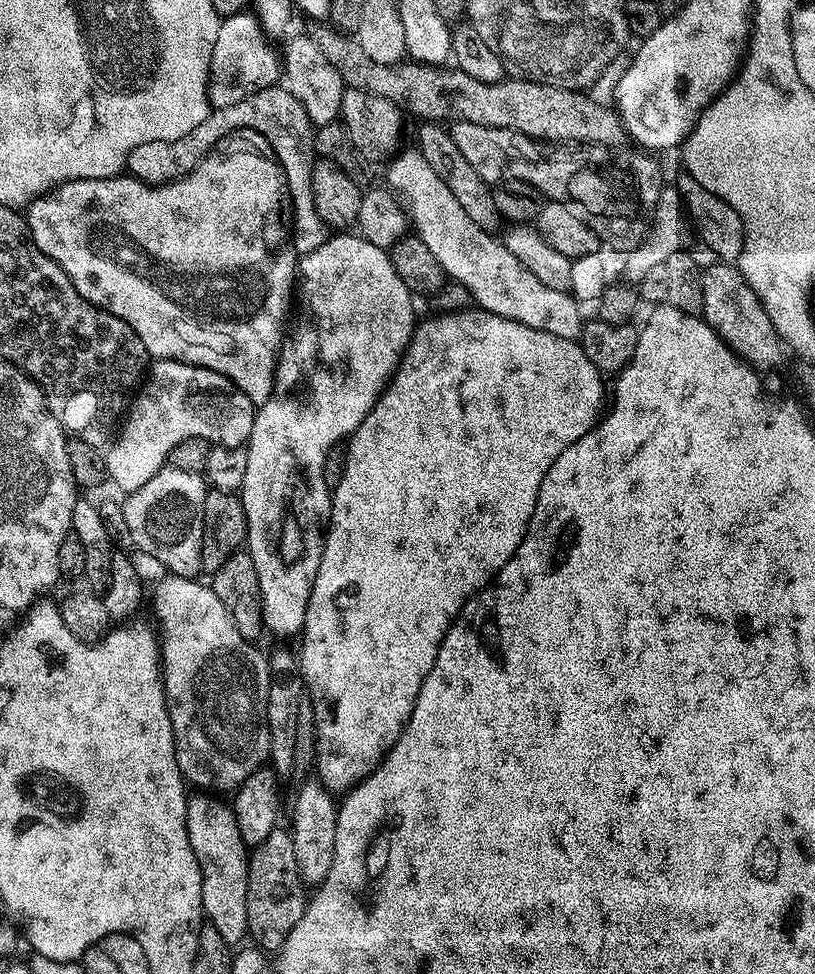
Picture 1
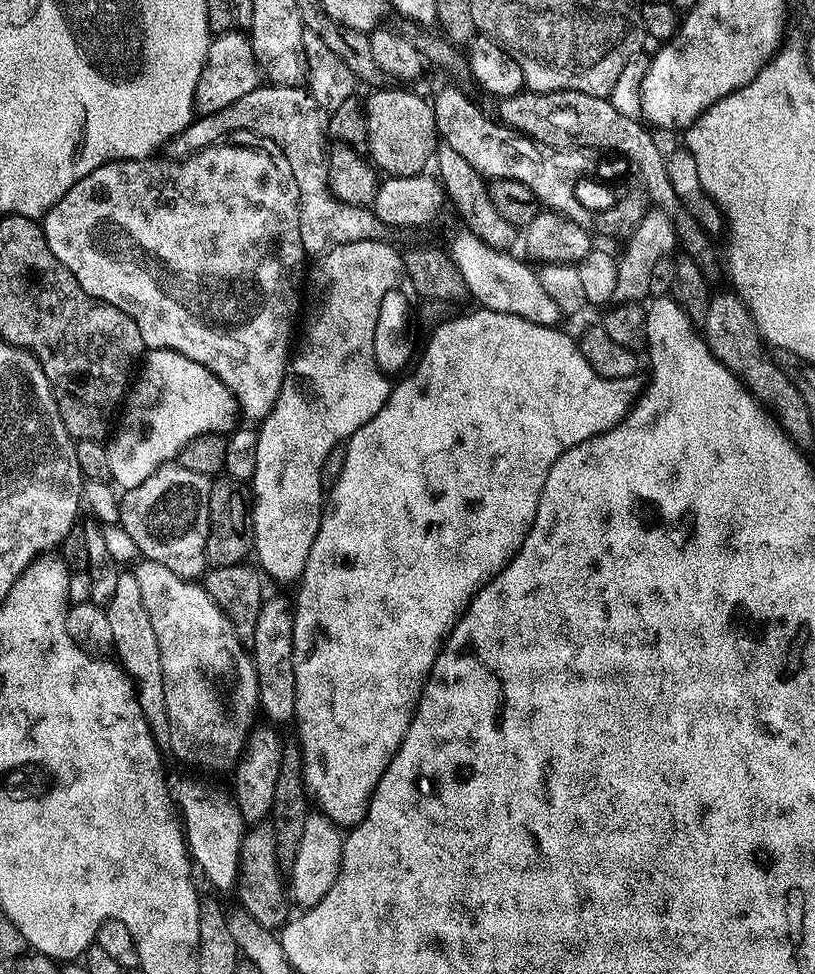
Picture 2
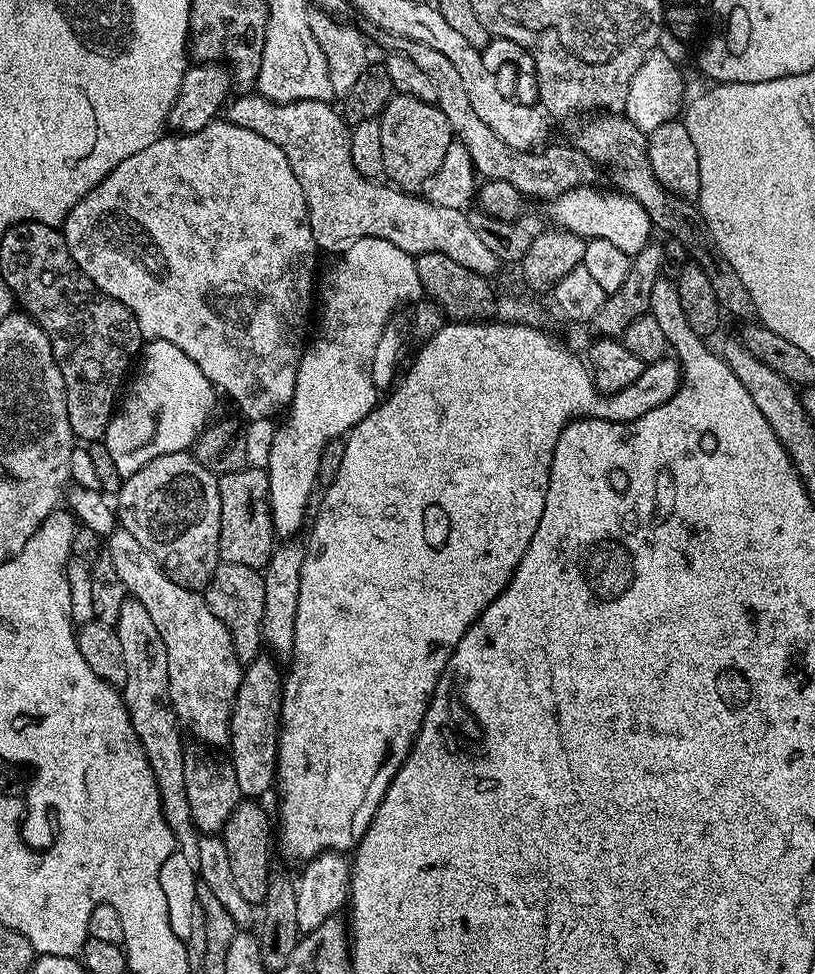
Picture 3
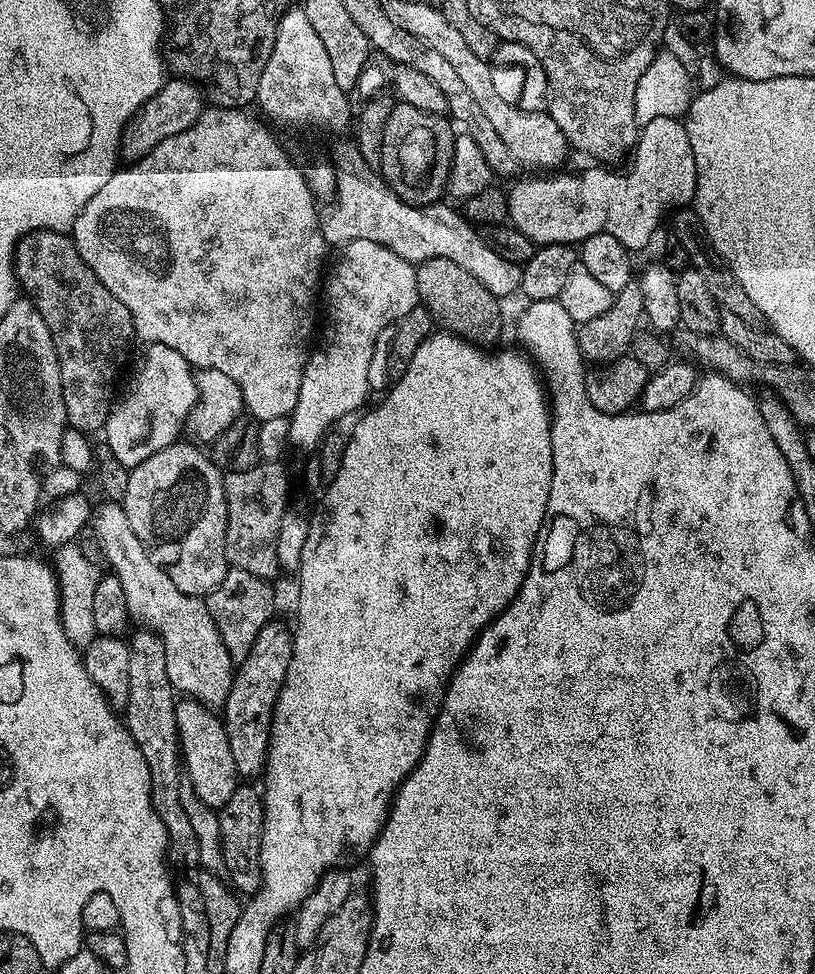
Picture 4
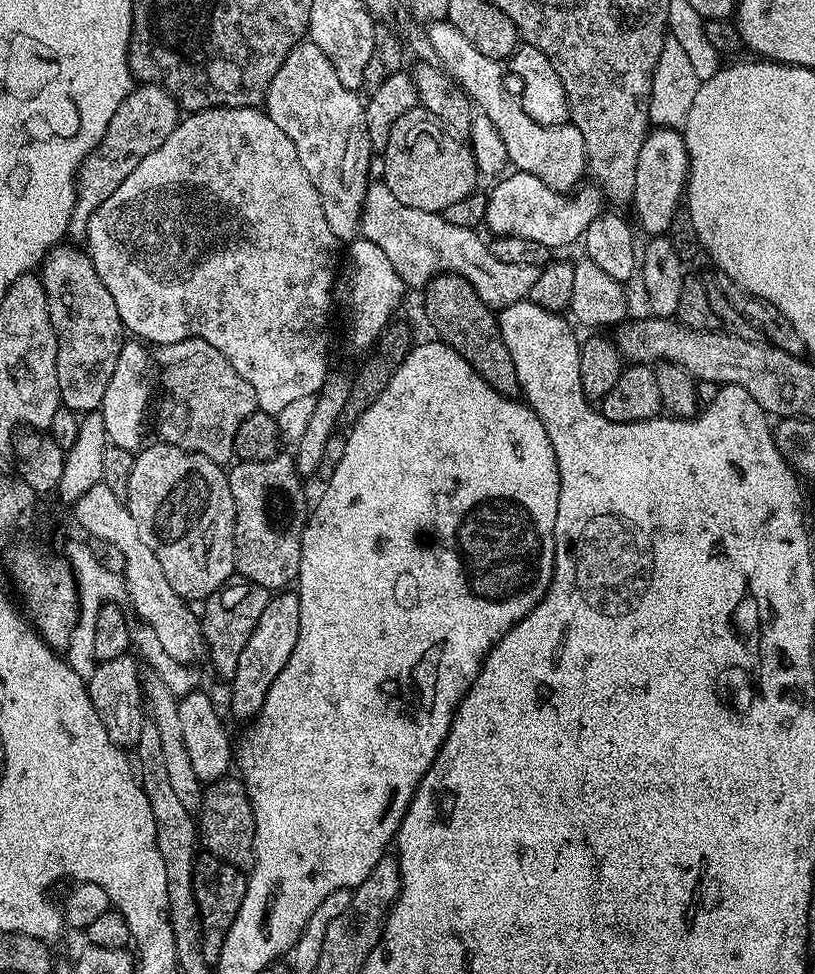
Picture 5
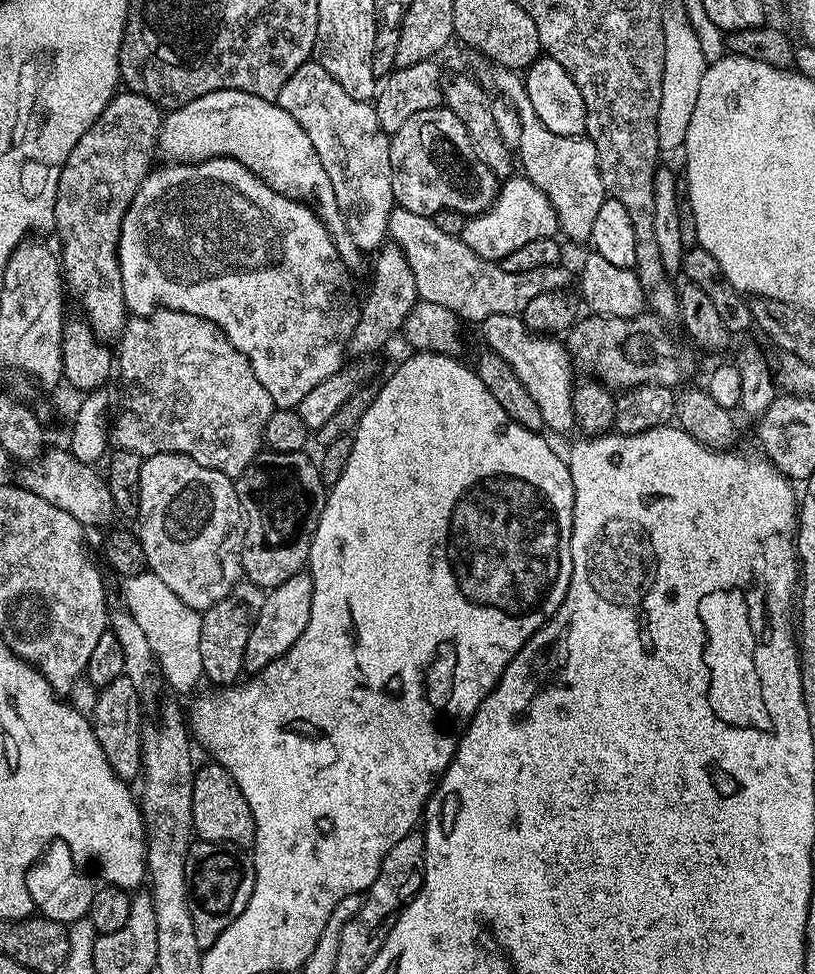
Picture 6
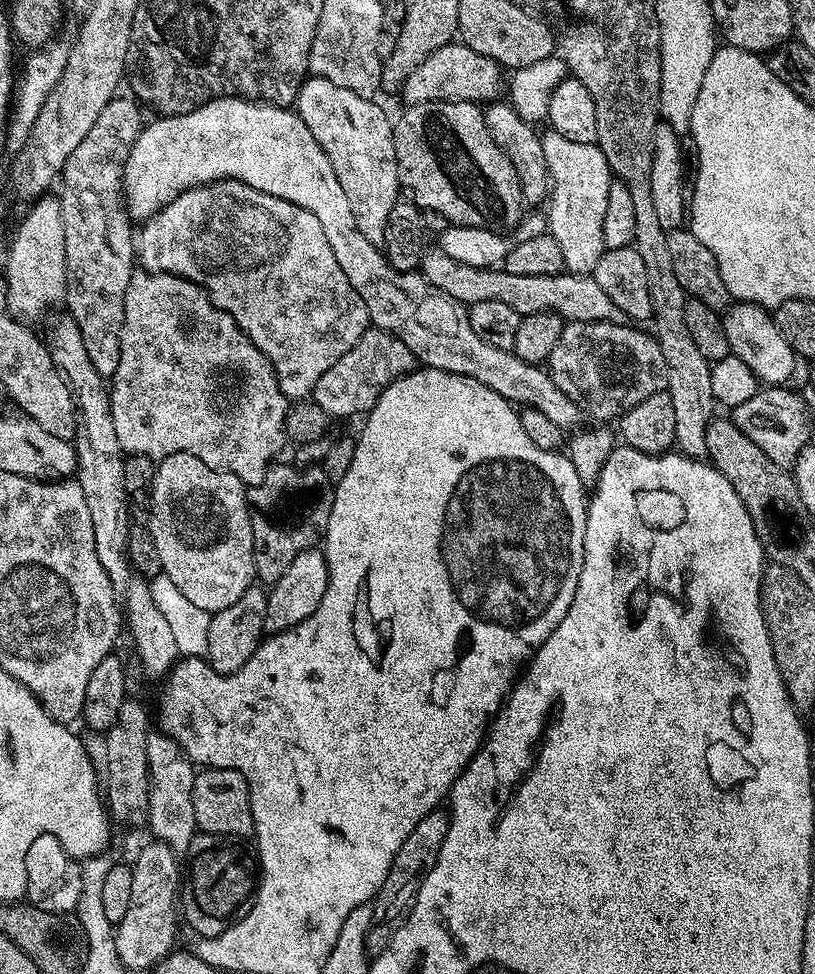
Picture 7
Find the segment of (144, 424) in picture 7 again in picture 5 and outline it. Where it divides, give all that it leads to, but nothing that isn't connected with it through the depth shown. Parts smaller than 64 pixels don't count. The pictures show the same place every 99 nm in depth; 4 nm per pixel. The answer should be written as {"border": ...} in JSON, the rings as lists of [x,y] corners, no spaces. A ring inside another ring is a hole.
{"border":[[[190,339],[161,344],[155,349],[154,360],[158,365],[159,375],[160,372],[164,375],[164,397],[161,398],[160,405],[158,400],[154,408],[156,432],[160,435],[157,437],[163,443],[173,444],[187,452],[197,452],[199,456],[205,456],[215,464],[227,465],[234,456],[234,436],[238,434],[238,426],[242,426],[251,412],[257,411],[256,395],[250,382],[239,376],[227,358],[205,340]]]}

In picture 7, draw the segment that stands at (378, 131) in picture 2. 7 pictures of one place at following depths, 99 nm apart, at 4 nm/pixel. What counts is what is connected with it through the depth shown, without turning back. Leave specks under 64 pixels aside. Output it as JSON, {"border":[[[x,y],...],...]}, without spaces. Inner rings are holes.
{"border":[[[439,100],[409,104],[403,110],[400,117],[395,117],[392,141],[400,187],[407,199],[413,200],[421,210],[438,210],[449,225],[484,228],[501,234],[515,229],[526,212],[518,174],[514,174],[510,158],[490,138],[481,105],[471,100]]]}

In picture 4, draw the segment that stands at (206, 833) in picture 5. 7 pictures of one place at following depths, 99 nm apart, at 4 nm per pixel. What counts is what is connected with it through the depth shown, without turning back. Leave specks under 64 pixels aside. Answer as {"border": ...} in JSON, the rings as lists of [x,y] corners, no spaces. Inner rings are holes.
{"border":[[[237,783],[234,794],[230,794],[230,802],[218,809],[224,872],[231,887],[248,898],[260,889],[260,855],[264,833],[264,797],[261,789],[252,784],[255,783]]]}

